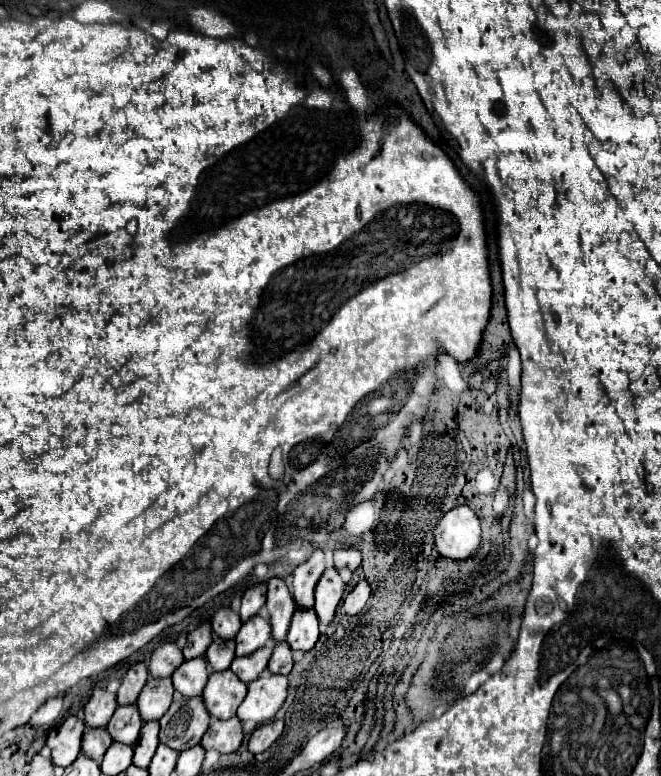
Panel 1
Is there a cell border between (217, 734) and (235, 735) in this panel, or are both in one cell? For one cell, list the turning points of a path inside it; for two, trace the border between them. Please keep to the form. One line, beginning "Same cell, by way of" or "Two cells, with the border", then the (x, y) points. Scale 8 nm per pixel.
Same cell, by way of (226, 738)

